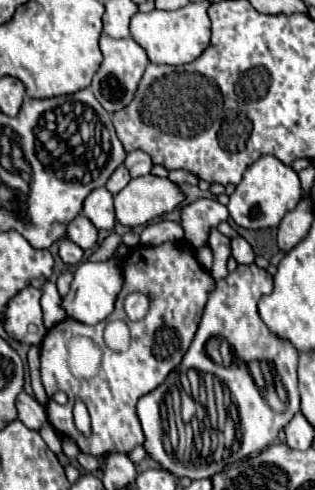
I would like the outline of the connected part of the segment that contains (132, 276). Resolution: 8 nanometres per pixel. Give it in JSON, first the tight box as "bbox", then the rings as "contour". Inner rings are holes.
{"bbox":[41,241,215,457],"contour":[[[167,241],[157,247],[137,245],[129,249],[127,257],[121,261],[121,273],[123,289],[117,297],[115,311],[107,319],[97,325],[65,319],[51,327],[41,343],[41,381],[47,395],[53,397],[57,391],[65,391],[69,397],[67,405],[59,405],[51,399],[47,405],[47,419],[61,435],[73,437],[83,453],[95,457],[129,453],[143,443],[145,435],[135,413],[135,403],[141,395],[161,385],[169,371],[181,363],[197,331],[209,293],[215,289],[215,279],[199,265],[193,247],[187,245],[187,241]],[[133,291],[151,297],[151,309],[143,321],[129,321],[123,311],[123,299]],[[115,319],[133,325],[127,351],[111,351],[103,341],[105,325]],[[75,399],[81,399],[91,415],[89,437],[79,433],[73,423]]]}

